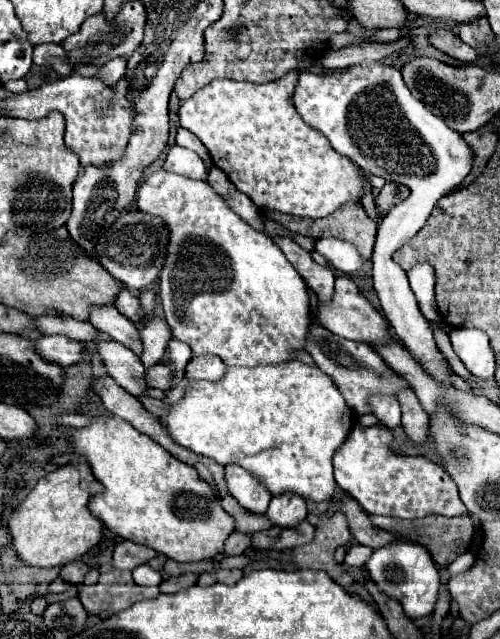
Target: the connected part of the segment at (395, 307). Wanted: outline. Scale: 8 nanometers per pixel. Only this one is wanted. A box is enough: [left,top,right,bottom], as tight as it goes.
[292,60,472,384]

